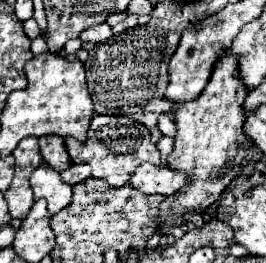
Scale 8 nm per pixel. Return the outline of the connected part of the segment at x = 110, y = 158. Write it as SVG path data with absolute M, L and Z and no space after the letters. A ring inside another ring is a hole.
M96 115L90 123L86 141L80 143L68 137L66 149L72 163L88 163L92 167L92 177L104 179L110 187L124 187L132 177L132 171L144 161L160 165L160 151L150 141L148 127L122 115Z

